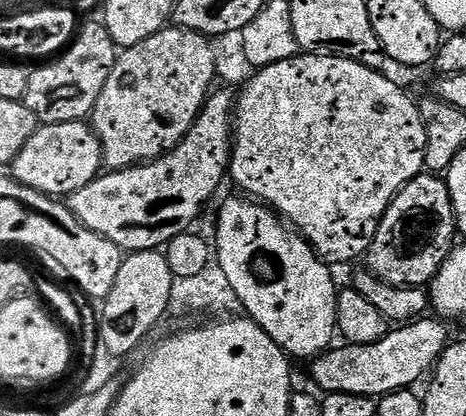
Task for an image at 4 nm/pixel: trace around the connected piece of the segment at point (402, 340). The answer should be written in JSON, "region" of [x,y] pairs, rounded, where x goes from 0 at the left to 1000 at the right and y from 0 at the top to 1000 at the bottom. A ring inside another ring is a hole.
{"region":[[[901,762],[833,793],[830,808],[818,820],[712,832],[665,865],[667,911],[693,945],[766,945],[820,954],[888,933],[888,921],[931,885],[946,849],[959,837],[964,808],[957,784],[961,779],[948,764]]]}

